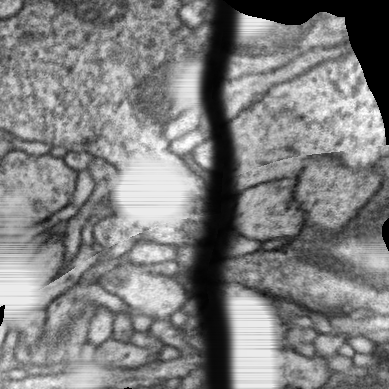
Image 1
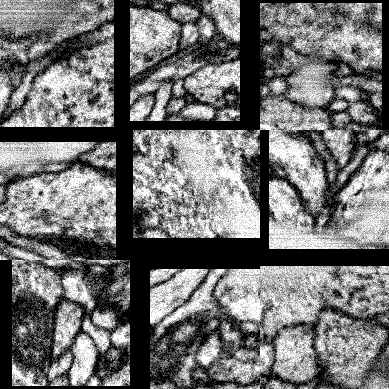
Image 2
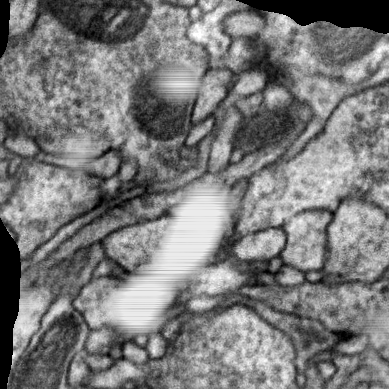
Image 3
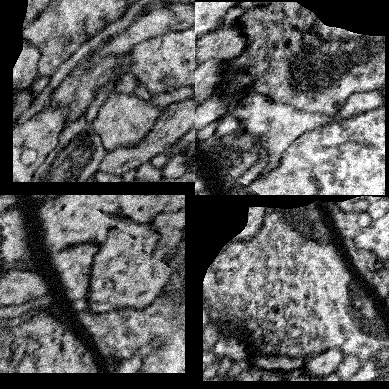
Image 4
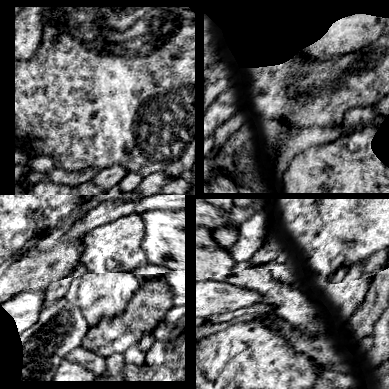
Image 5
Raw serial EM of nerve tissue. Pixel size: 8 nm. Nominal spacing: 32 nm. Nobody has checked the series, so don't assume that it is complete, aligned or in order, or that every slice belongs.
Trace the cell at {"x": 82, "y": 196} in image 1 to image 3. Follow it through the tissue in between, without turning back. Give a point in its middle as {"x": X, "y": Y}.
{"x": 110, "y": 187}

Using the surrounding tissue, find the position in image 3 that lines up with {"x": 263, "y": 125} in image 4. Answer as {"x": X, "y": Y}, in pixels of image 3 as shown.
{"x": 306, "y": 92}

